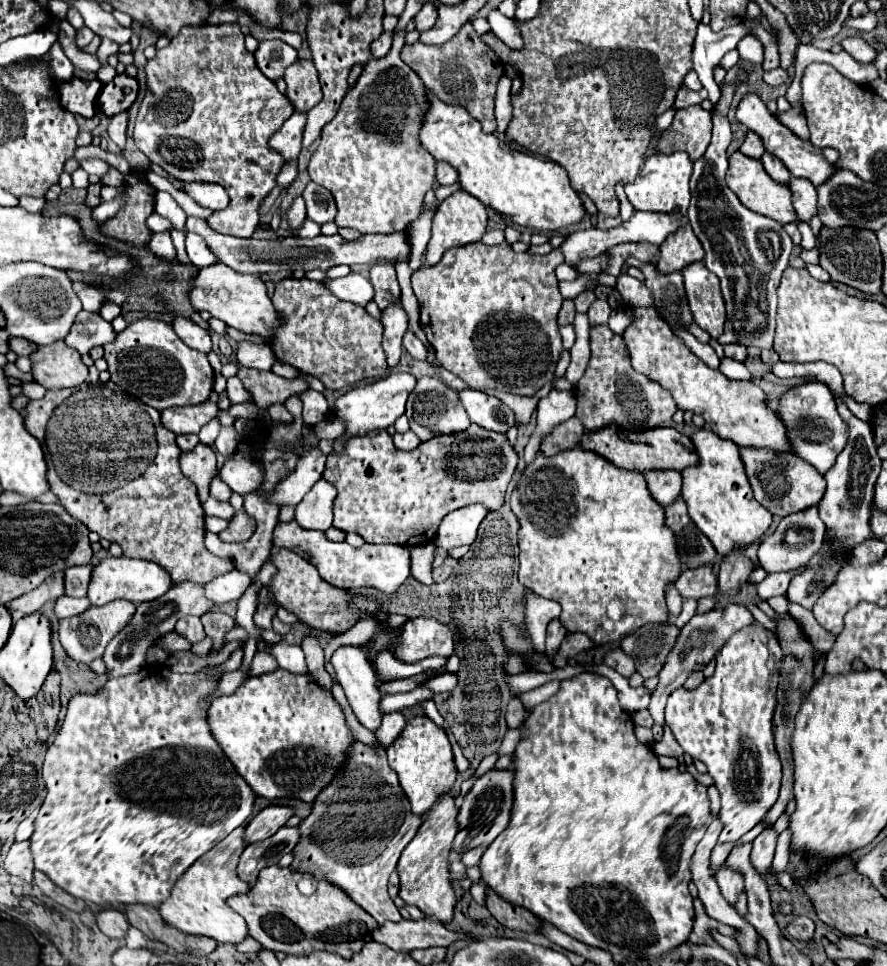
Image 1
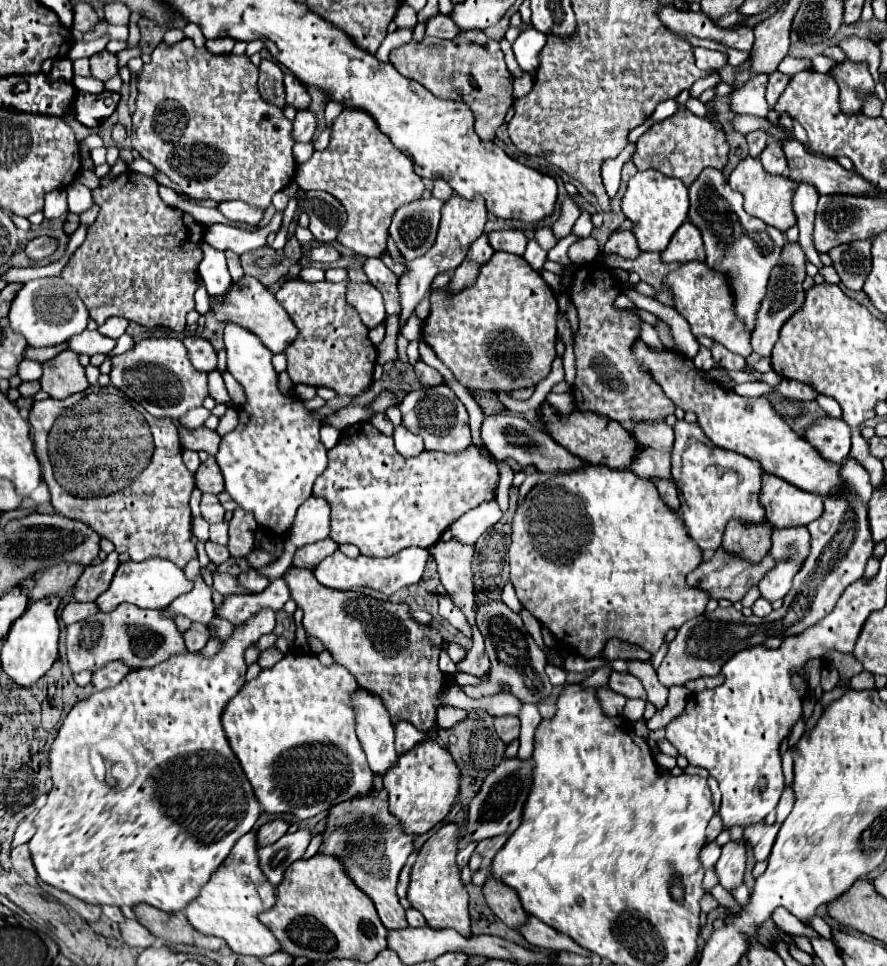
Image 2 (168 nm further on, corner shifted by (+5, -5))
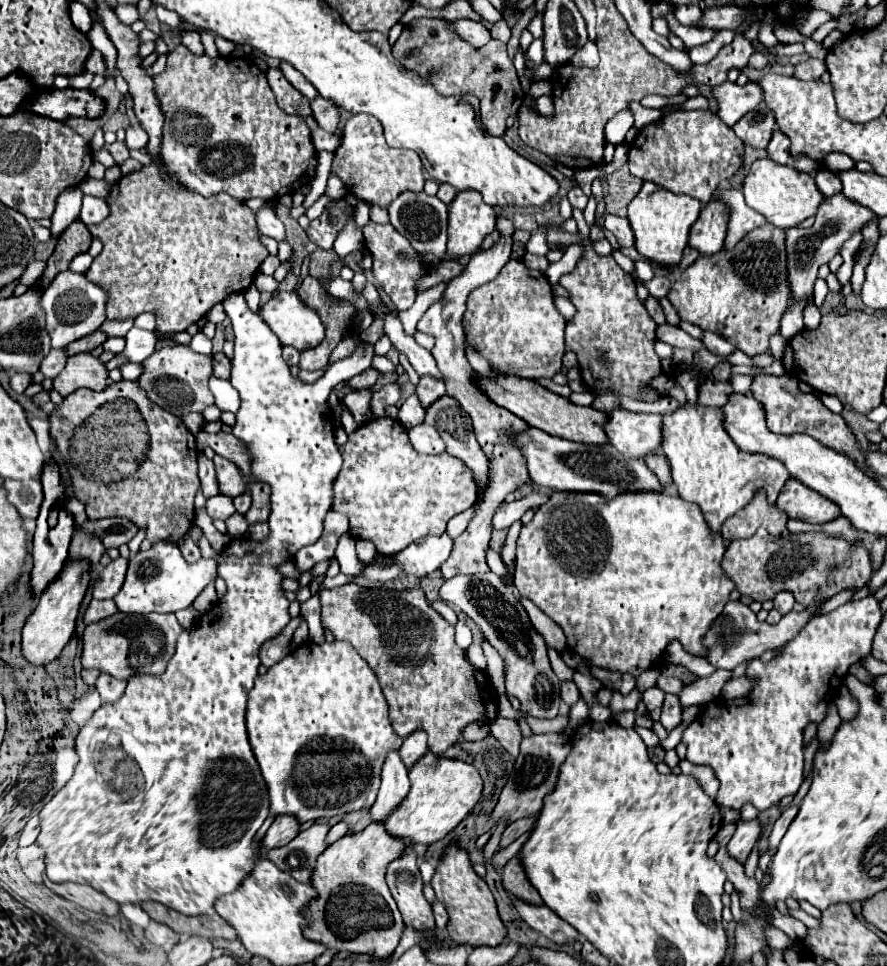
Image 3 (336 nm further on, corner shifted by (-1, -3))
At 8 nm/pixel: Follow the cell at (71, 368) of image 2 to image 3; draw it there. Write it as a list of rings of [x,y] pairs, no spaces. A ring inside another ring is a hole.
[[[88,352],[74,354],[68,358],[66,368],[54,378],[54,390],[68,396],[76,388],[104,390],[108,384],[108,370],[104,364]]]

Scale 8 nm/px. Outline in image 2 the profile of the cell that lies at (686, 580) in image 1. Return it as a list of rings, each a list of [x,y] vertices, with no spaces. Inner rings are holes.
[[[720,546],[720,548],[714,552],[712,560],[702,562],[694,572],[688,574],[688,584],[690,584],[692,588],[698,588],[698,590],[708,592],[712,598],[718,598],[718,600],[720,600],[720,598],[728,598],[728,600],[732,600],[732,602],[740,602],[740,600],[746,596],[746,592],[750,590],[750,586],[758,586],[760,578],[762,578],[772,566],[776,566],[776,560],[774,560],[770,554],[766,554],[764,560],[760,560],[758,564],[752,564],[752,562],[740,558],[740,556],[730,554],[726,548]]]

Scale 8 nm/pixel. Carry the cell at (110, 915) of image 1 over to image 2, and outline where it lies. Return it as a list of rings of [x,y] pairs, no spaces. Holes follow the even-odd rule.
[[[128,920],[126,924],[120,926],[120,932],[122,932],[122,940],[134,948],[150,948],[156,940],[156,936],[152,936],[150,930],[144,928],[138,920]]]

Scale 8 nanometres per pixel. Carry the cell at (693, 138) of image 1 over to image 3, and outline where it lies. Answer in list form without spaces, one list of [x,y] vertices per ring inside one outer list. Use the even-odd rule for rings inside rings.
[[[676,110],[648,124],[636,136],[628,152],[630,172],[676,194],[690,194],[708,204],[716,186],[742,166],[744,142],[734,130],[708,110]]]

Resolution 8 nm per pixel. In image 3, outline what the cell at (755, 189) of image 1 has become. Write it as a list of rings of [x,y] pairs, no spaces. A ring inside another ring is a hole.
[[[760,158],[750,166],[750,172],[744,178],[742,190],[744,190],[744,196],[746,196],[746,204],[750,208],[754,208],[756,212],[764,214],[770,224],[774,224],[782,230],[794,228],[802,220],[814,216],[820,202],[822,202],[822,194],[818,192],[818,188],[814,188],[812,176],[798,172],[790,166],[774,164],[770,158]]]

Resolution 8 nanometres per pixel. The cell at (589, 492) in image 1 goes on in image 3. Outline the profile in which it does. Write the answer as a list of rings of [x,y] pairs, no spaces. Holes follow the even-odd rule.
[[[642,490],[642,492],[622,492],[614,496],[612,500],[606,500],[604,496],[596,492],[552,492],[546,504],[536,510],[534,518],[522,526],[518,542],[516,542],[516,568],[514,568],[514,586],[518,588],[520,596],[532,600],[548,618],[552,618],[566,634],[570,650],[576,654],[588,658],[592,666],[602,666],[618,672],[630,672],[638,676],[640,672],[648,670],[650,664],[662,656],[666,644],[670,640],[680,640],[686,652],[690,654],[702,654],[704,648],[700,644],[702,636],[706,634],[706,628],[710,622],[722,612],[724,604],[728,602],[730,592],[734,590],[734,584],[726,578],[726,574],[720,568],[720,560],[726,552],[726,546],[722,542],[720,534],[712,534],[708,524],[704,524],[704,516],[700,508],[692,502],[682,500],[680,496],[672,496],[668,492],[656,492],[656,490]]]

